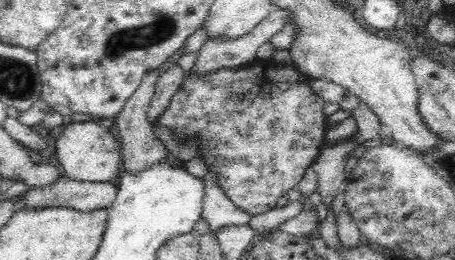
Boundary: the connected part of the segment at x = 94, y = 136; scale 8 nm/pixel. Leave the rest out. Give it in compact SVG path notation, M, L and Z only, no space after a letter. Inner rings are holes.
M74 120L59 128L54 135L57 159L67 179L91 183L116 182L122 173L122 149L113 134L97 120Z

